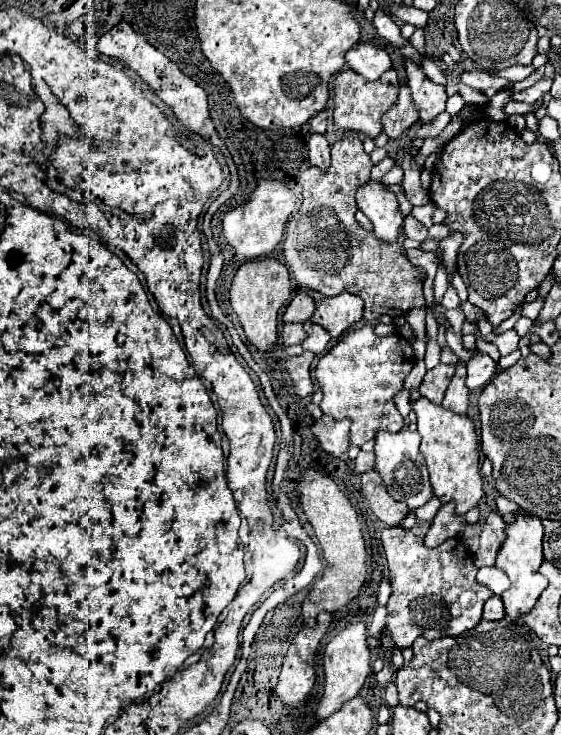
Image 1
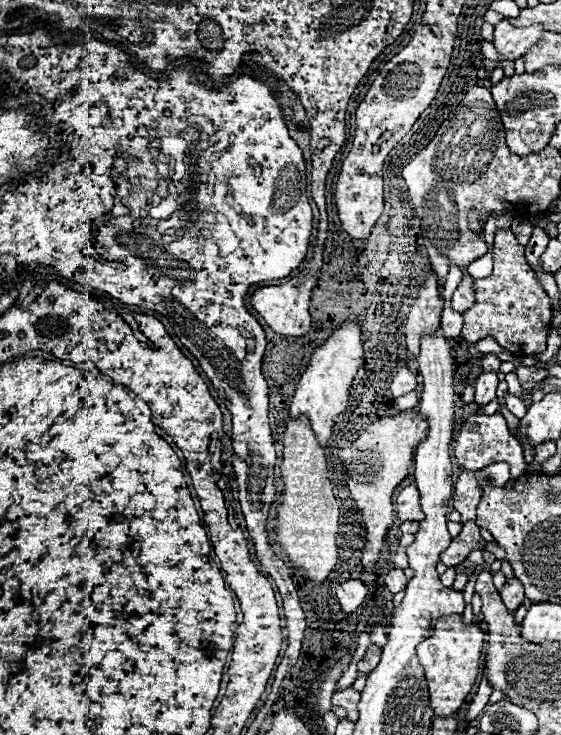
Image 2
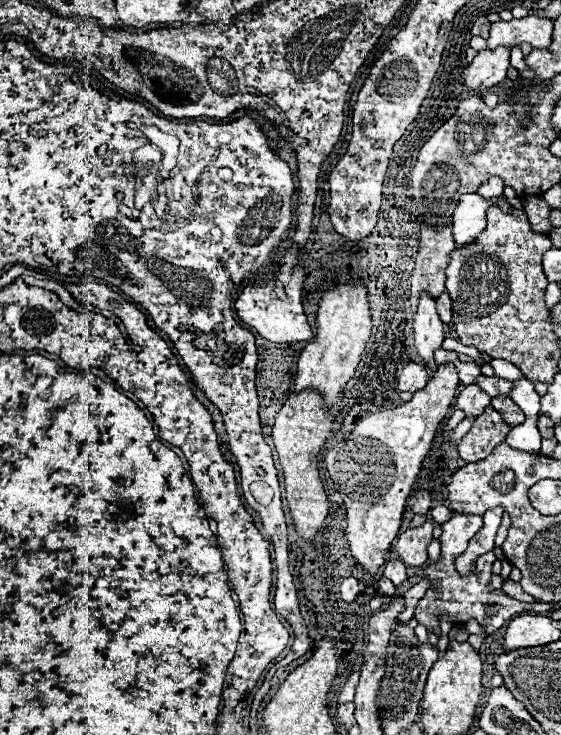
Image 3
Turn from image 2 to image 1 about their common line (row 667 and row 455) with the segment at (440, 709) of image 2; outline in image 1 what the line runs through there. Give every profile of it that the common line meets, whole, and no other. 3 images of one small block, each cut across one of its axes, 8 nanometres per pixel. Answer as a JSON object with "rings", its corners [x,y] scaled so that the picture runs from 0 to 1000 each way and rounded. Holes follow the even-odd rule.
{"rings":[[[763,541],[734,544],[734,558],[745,566],[745,588],[752,593],[749,615],[759,626],[774,672],[788,683],[809,680],[813,699],[827,702],[863,675],[848,582],[831,563],[802,563],[802,558],[795,558],[788,550],[774,550]]]}

